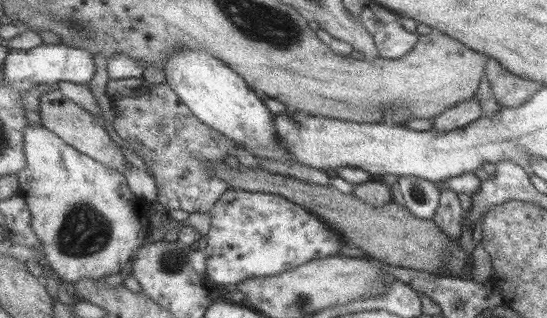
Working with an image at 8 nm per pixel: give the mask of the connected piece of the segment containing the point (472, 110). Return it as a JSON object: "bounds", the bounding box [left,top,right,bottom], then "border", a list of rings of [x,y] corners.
{"bounds":[430,94,481,132],"border":[[[473,94],[469,100],[459,102],[455,106],[451,106],[451,108],[445,108],[439,114],[435,114],[430,130],[433,130],[433,132],[449,132],[449,130],[467,126],[480,116],[481,104],[477,100],[477,94]]]}

